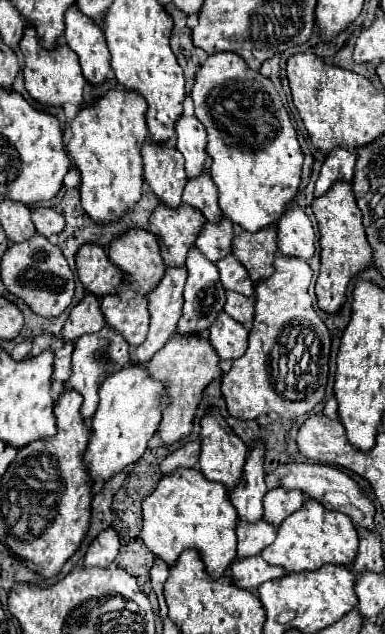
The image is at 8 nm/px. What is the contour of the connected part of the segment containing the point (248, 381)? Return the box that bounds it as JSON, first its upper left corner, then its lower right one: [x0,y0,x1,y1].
[221,255,331,421]

